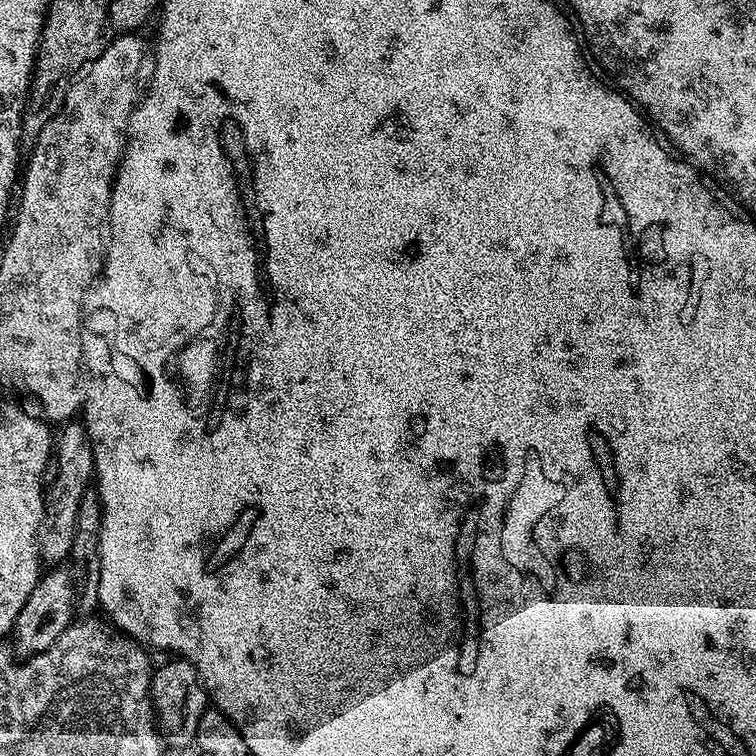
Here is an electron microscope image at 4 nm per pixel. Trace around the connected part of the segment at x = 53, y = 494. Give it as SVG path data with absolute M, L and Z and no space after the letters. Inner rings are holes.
M68 422L54 440L54 472L56 477L47 481L44 493L44 516L40 520L40 528L36 532L36 544L40 548L40 559L45 565L56 566L60 560L72 550L72 527L78 510L78 502L82 502L82 494L89 491L90 481L94 476L92 466L92 443L88 440L88 431L80 422Z

